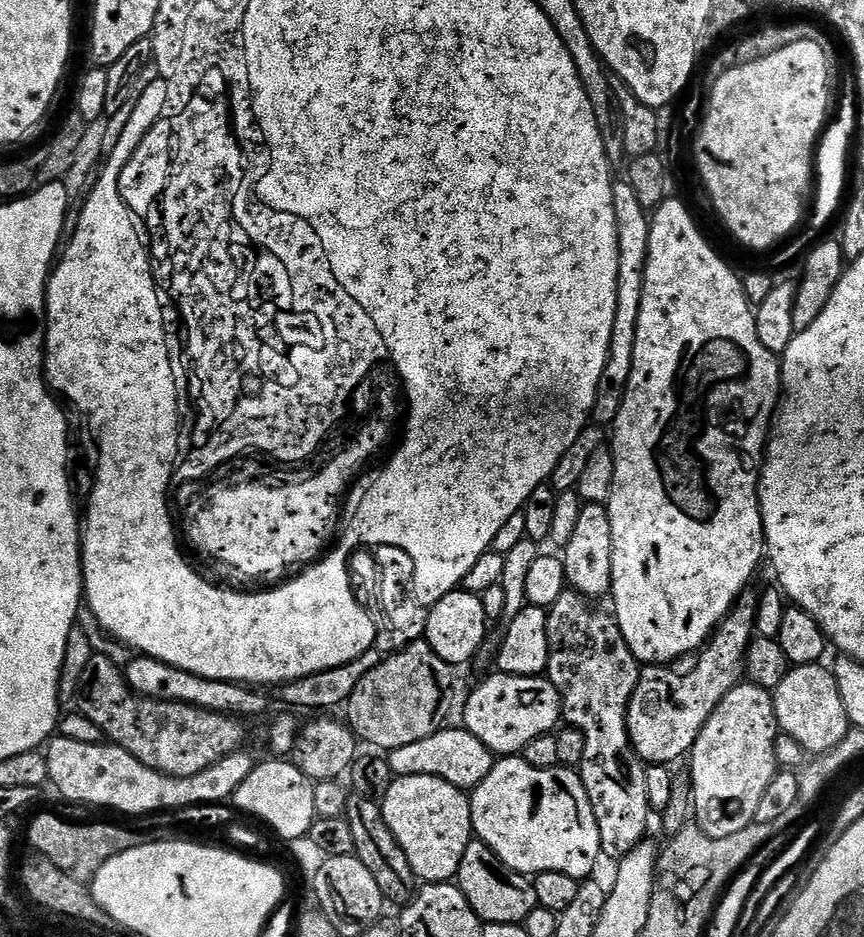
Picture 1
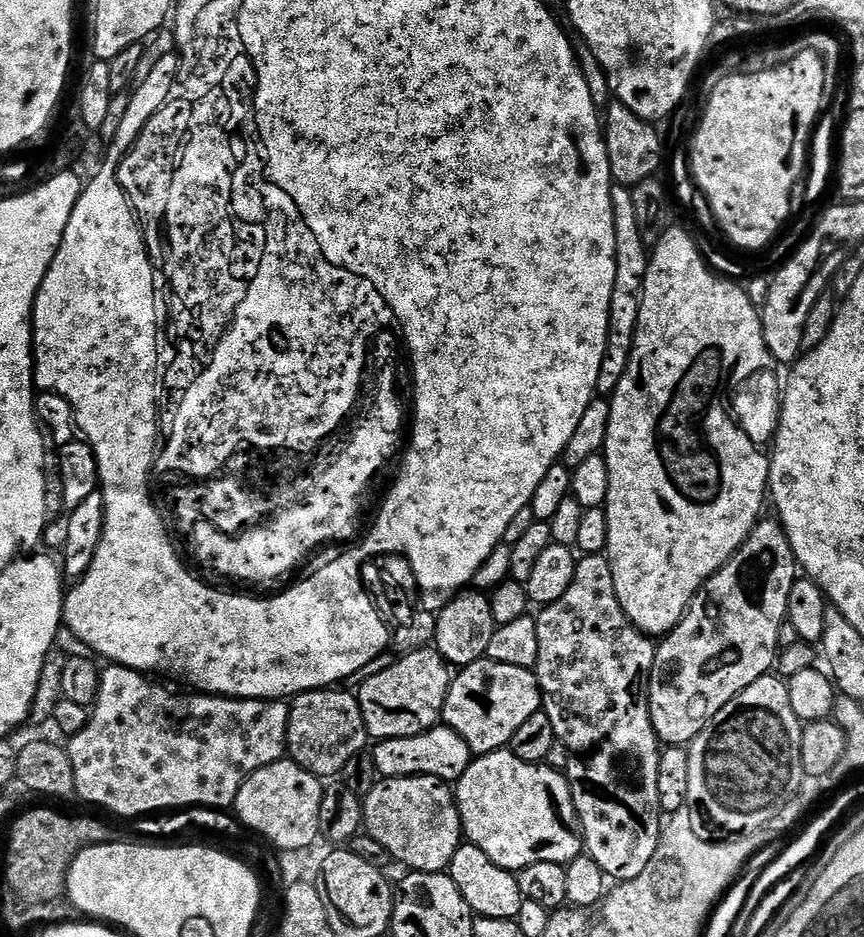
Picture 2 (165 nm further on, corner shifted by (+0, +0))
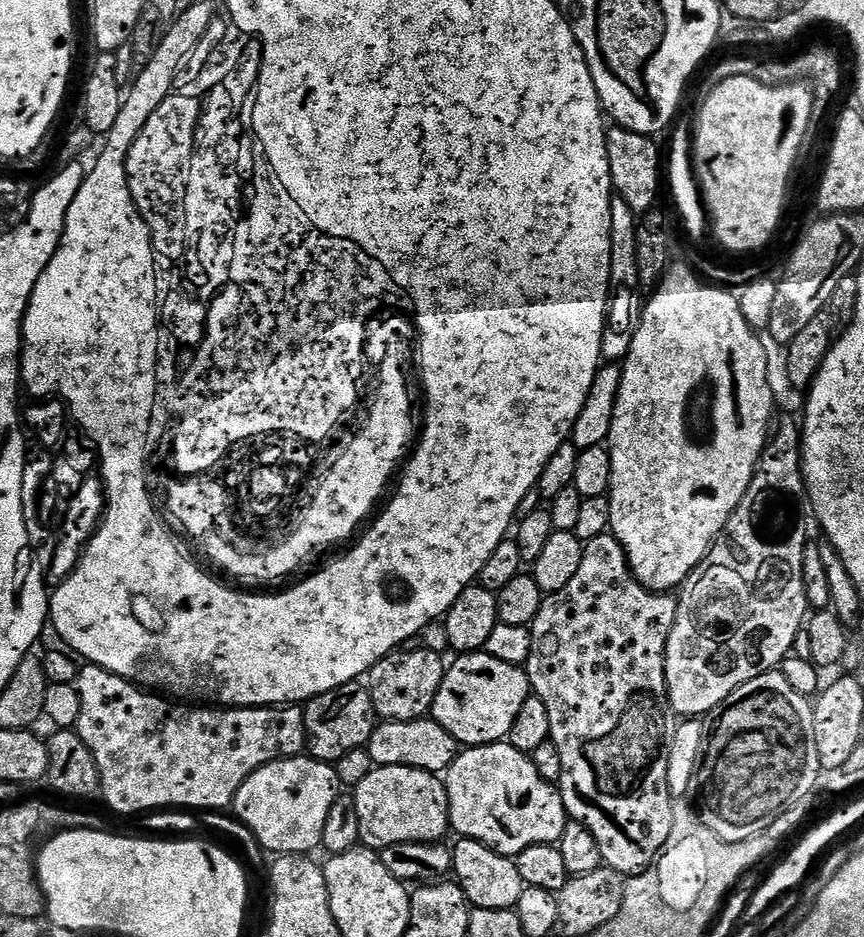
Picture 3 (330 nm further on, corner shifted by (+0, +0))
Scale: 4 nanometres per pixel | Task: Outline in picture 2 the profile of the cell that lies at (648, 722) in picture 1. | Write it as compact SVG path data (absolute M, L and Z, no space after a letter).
M771 518L761 519L756 525L756 529L748 536L746 543L732 555L728 563L723 564L711 578L704 583L703 589L696 593L692 604L688 607L688 611L676 623L675 628L667 633L659 641L656 657L654 658L654 666L652 673L648 679L648 705L650 706L650 718L654 730L658 734L658 738L668 746L687 746L692 743L695 736L704 729L706 722L710 722L710 718L714 718L714 714L718 714L718 710L722 710L722 706L726 706L726 702L733 700L738 694L742 694L742 690L746 690L746 686L750 686L750 682L758 682L758 678L769 675L773 671L774 665L778 660L779 649L779 630L782 629L784 623L788 619L788 603L790 602L790 590L792 589L793 580L798 576L798 565L796 555L790 546L790 542L786 538L784 528L780 525L779 519Z

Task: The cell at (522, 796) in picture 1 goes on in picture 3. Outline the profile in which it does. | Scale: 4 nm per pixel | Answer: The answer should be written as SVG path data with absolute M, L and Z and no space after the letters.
M507 742L465 747L449 766L444 788L448 792L448 823L451 831L457 832L455 835L465 840L482 842L503 856L514 858L535 844L559 845L562 830L566 830L570 819L564 809L559 787L542 778L529 753L519 752Z

